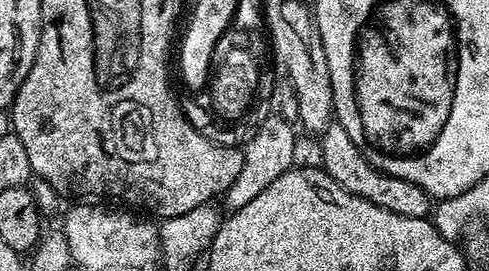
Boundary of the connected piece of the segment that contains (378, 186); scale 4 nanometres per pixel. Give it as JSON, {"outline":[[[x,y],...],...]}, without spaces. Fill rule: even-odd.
{"outline":[[[336,121],[330,122],[324,132],[320,134],[321,141],[321,167],[325,173],[331,175],[341,187],[352,194],[357,194],[377,206],[386,207],[399,215],[407,215],[413,218],[428,218],[433,209],[432,198],[421,187],[407,180],[388,176],[373,167],[357,145],[351,135]]]}

